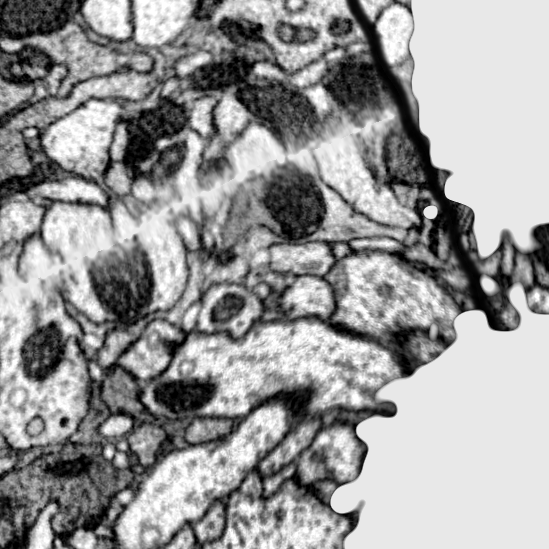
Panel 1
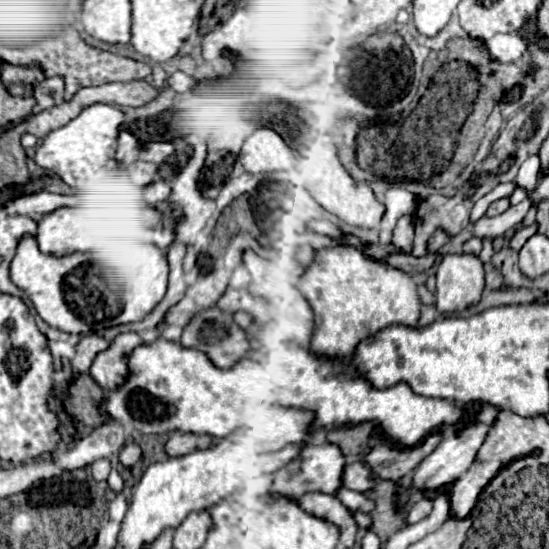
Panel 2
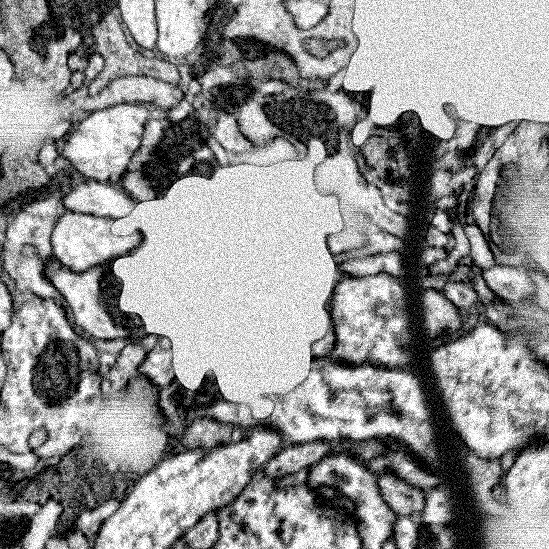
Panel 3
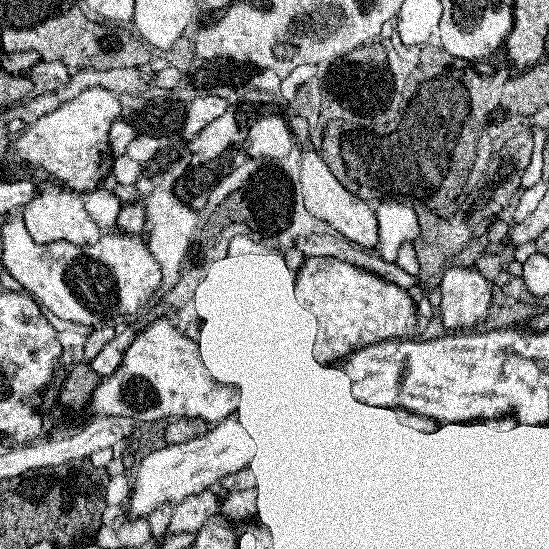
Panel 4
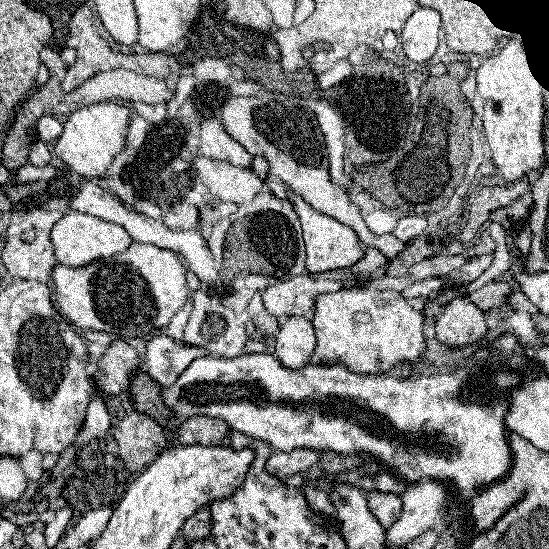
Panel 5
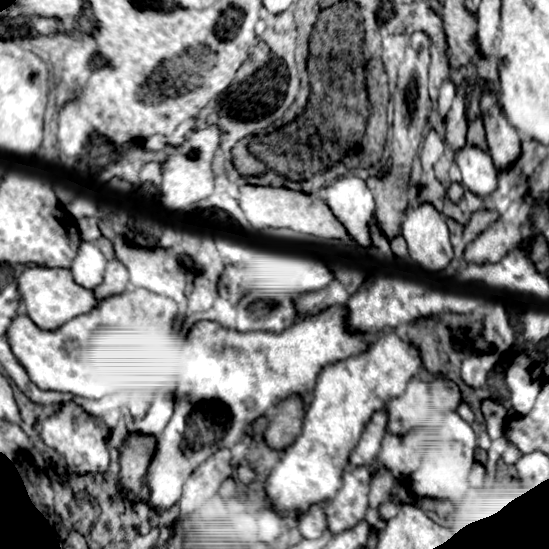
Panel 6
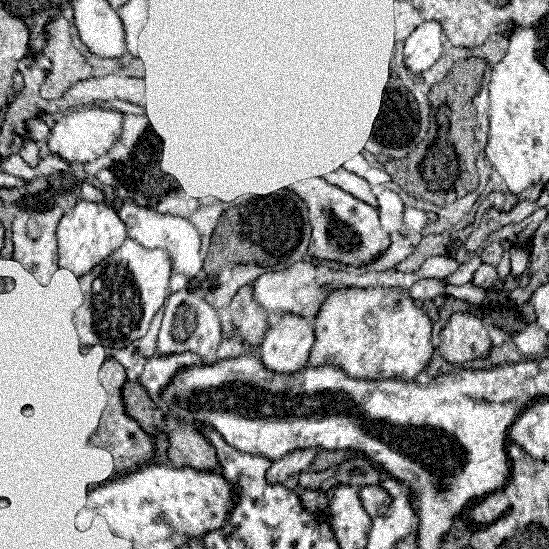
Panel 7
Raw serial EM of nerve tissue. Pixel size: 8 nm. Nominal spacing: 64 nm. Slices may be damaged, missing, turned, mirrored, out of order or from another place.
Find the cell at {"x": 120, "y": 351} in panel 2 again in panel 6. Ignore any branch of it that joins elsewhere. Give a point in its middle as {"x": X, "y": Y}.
{"x": 160, "y": 410}

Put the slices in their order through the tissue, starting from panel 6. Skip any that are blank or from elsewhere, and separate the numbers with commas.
6, 4, 2, 1, 3, 5, 7

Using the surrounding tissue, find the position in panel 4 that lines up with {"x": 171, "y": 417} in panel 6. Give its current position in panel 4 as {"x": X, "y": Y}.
{"x": 108, "y": 368}

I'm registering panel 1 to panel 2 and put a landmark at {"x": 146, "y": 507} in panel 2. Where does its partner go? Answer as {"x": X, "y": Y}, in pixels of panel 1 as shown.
{"x": 164, "y": 492}

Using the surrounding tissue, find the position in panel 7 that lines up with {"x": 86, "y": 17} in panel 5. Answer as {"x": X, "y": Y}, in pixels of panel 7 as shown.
{"x": 60, "y": 25}

